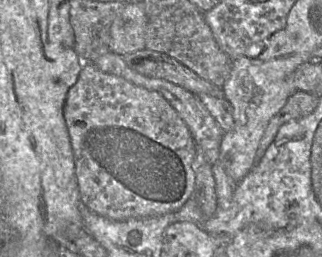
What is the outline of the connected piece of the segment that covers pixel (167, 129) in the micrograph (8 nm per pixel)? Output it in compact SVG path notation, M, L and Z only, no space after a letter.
M84 62L77 82L67 92L63 113L81 202L94 213L117 221L161 216L177 211L191 197L195 189L192 163L196 144L185 122L158 92Z

